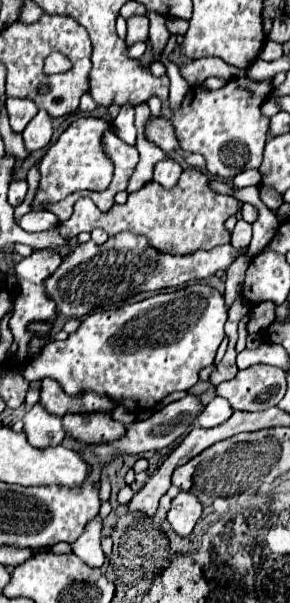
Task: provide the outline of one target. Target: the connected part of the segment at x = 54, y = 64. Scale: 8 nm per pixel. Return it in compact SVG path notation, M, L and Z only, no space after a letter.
M53 52L45 58L45 74L66 72L72 67L70 60L59 52Z

